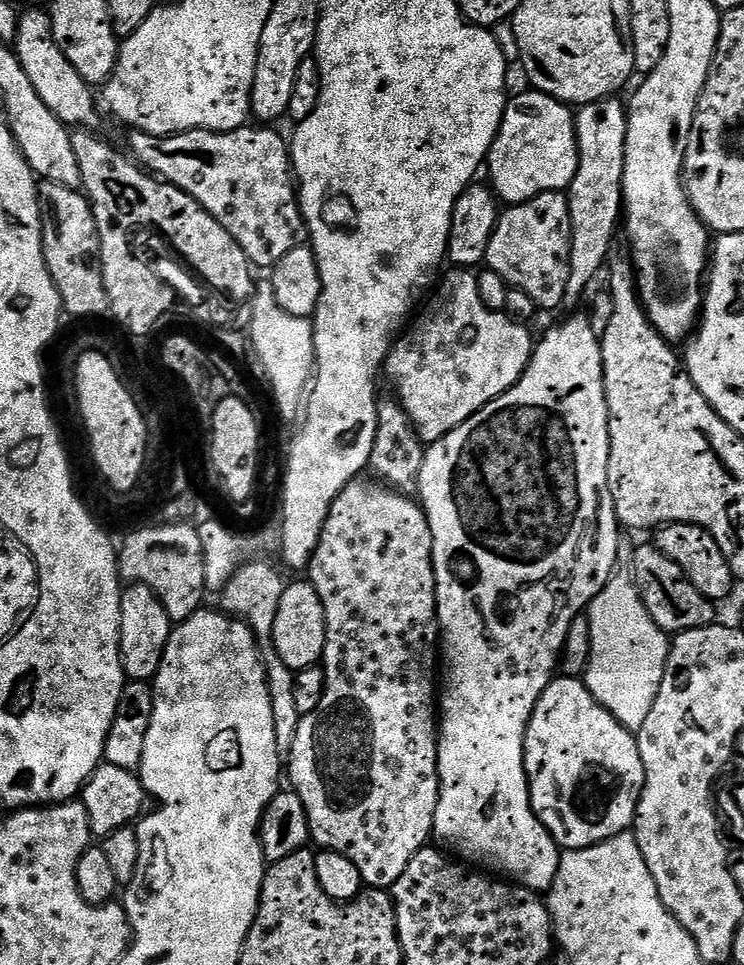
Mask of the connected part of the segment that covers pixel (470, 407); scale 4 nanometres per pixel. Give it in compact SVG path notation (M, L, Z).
M451 271L445 274L441 284L439 281L435 285L434 291L427 297L428 305L426 300L419 309L420 317L418 312L411 321L412 329L410 324L407 331L393 343L382 369L383 375L388 375L388 380L396 391L393 392L395 399L400 401L402 410L410 418L414 430L425 442L441 440L450 430L454 430L478 410L482 410L482 406L513 388L528 368L534 347L534 339L532 340L531 334L524 329L527 327L523 323L513 320L505 311L490 310L486 302L482 302L482 294L478 294L475 271Z

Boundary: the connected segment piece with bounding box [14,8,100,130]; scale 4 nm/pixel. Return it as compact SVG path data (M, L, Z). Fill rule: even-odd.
M32 8L29 12L26 10L20 12L20 21L18 22L18 34L14 51L22 70L26 70L26 78L34 85L34 90L38 90L38 98L50 106L52 113L57 116L63 124L75 126L80 130L92 130L97 126L100 116L96 113L96 96L93 85L87 84L70 66L66 54L54 42L52 37L52 22L47 11L39 12ZM76 124L76 125L75 125Z

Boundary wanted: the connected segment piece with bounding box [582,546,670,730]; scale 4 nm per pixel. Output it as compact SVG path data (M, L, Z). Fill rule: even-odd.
M620 547L616 563L624 572L613 572L607 586L586 609L590 622L590 658L582 679L590 694L619 724L638 730L642 722L646 722L654 698L658 698L668 661L670 636L650 618L642 602L636 582L628 571L632 567L632 553L631 547Z

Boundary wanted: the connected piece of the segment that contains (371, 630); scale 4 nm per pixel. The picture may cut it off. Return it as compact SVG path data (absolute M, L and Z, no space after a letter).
M357 478L348 483L346 487L338 494L338 498L334 498L334 502L328 511L326 522L322 526L322 534L318 538L318 546L316 553L312 556L312 561L308 563L306 569L307 579L314 586L314 590L318 594L318 598L324 607L324 621L326 622L326 642L324 643L324 654L322 657L322 667L324 670L324 693L320 699L320 704L310 714L301 716L300 724L297 726L297 732L294 734L293 748L290 750L289 758L286 763L286 780L290 783L291 791L298 794L298 798L302 798L302 806L306 810L306 818L308 819L308 835L311 843L317 849L327 850L329 852L337 852L346 858L350 858L350 862L354 862L354 866L358 866L358 874L361 881L368 888L391 889L392 885L398 882L398 878L402 878L402 870L406 870L406 866L410 862L410 858L414 858L414 854L419 848L425 847L429 843L432 836L432 823L434 822L434 814L438 806L438 798L440 797L440 775L438 774L438 645L440 643L440 623L436 620L436 579L434 578L434 562L432 561L432 535L430 534L430 526L428 519L424 513L423 507L411 495L395 491L383 483L375 482L371 484L365 478Z

